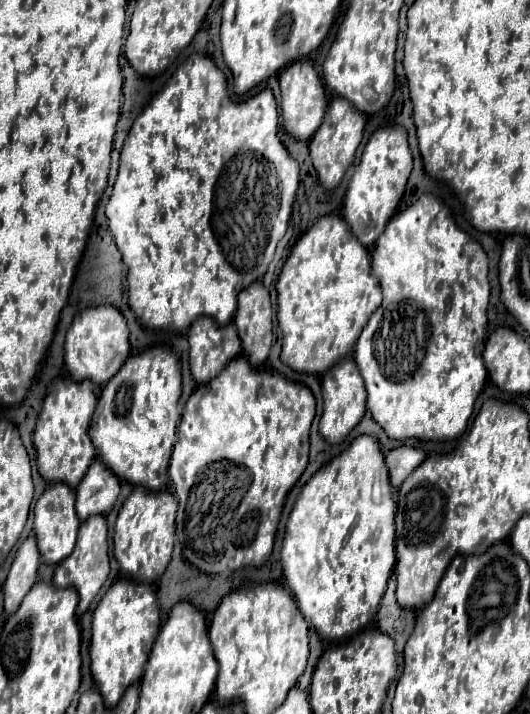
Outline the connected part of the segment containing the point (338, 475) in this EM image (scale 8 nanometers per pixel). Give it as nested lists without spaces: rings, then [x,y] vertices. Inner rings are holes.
[[[371,436],[355,438],[349,448],[319,468],[301,488],[289,514],[281,550],[283,580],[295,596],[305,620],[323,638],[349,638],[375,618],[381,594],[395,566],[395,508],[385,454]]]

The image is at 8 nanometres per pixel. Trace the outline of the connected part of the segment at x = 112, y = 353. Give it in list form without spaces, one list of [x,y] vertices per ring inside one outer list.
[[[95,306],[79,312],[65,338],[65,364],[67,372],[75,382],[91,378],[95,384],[105,386],[105,382],[117,374],[121,362],[131,354],[129,328],[117,306]]]

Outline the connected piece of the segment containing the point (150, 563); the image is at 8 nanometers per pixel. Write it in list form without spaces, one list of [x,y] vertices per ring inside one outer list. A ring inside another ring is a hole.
[[[143,486],[133,488],[119,510],[113,536],[113,554],[123,574],[153,584],[165,572],[175,544],[175,512],[177,498],[169,490],[143,490]]]

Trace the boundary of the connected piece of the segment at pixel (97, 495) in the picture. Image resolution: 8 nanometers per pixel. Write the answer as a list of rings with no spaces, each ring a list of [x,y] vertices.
[[[97,458],[75,492],[75,510],[81,520],[89,518],[91,514],[107,514],[119,496],[119,478]]]

